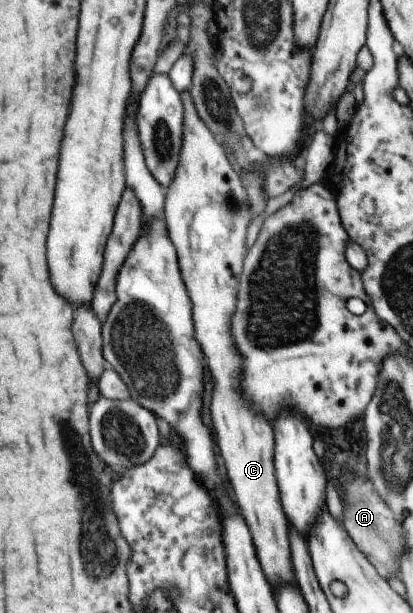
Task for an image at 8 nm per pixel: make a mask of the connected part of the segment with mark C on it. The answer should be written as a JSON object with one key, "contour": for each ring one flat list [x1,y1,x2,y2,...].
{"contour":[[182,91,181,99,184,105,182,144,175,175,166,192,164,216,193,304,196,340,206,354,206,362,214,378,210,410,218,440,216,444,224,456,236,504,250,528,266,580,272,588,278,588,280,584,296,586,293,562,290,562,289,522,280,506,274,476,275,436,270,424,258,412,252,412,240,398,240,356,230,338,230,316,236,308,236,286,243,269,246,228,252,220,247,192,241,176,228,161,224,148,200,118,190,91]]}

